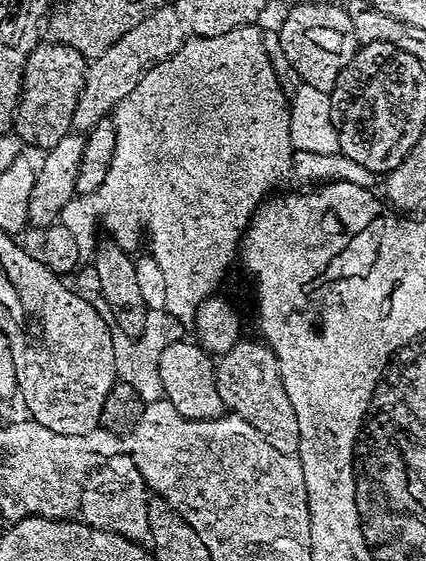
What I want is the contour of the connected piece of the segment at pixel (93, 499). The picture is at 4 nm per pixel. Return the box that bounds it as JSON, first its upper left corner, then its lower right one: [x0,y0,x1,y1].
[79,456,150,542]

